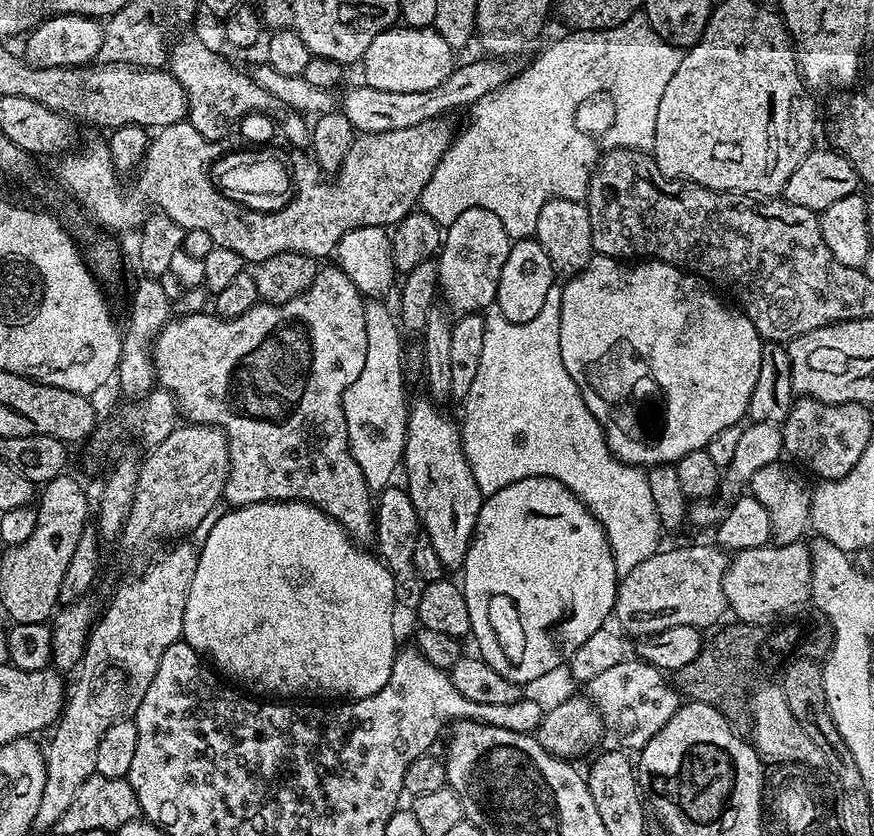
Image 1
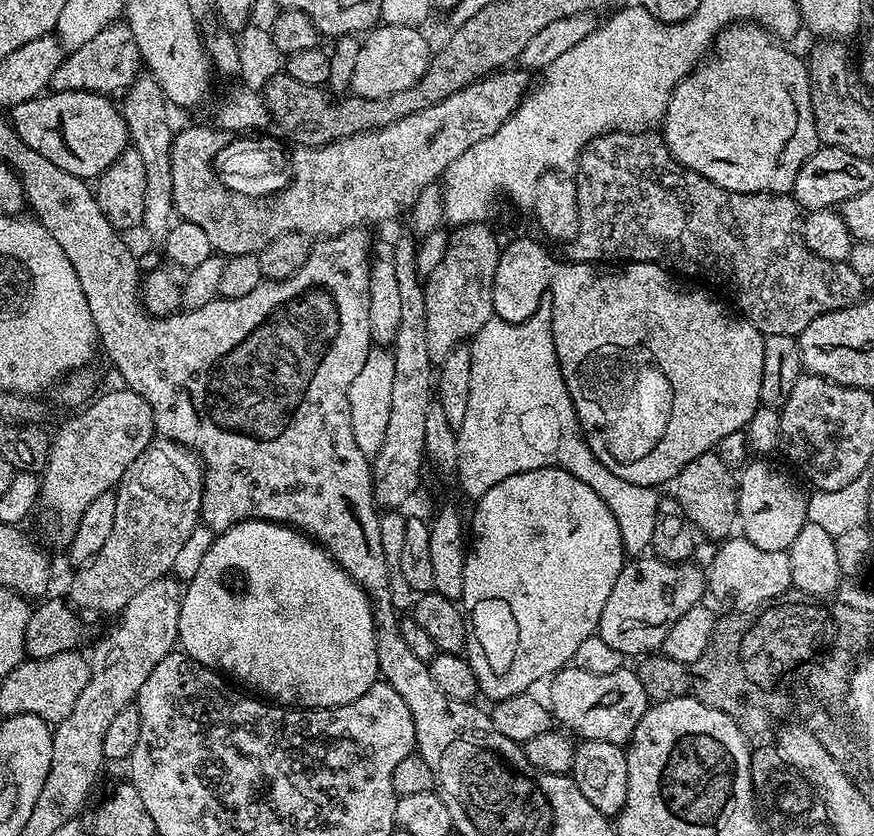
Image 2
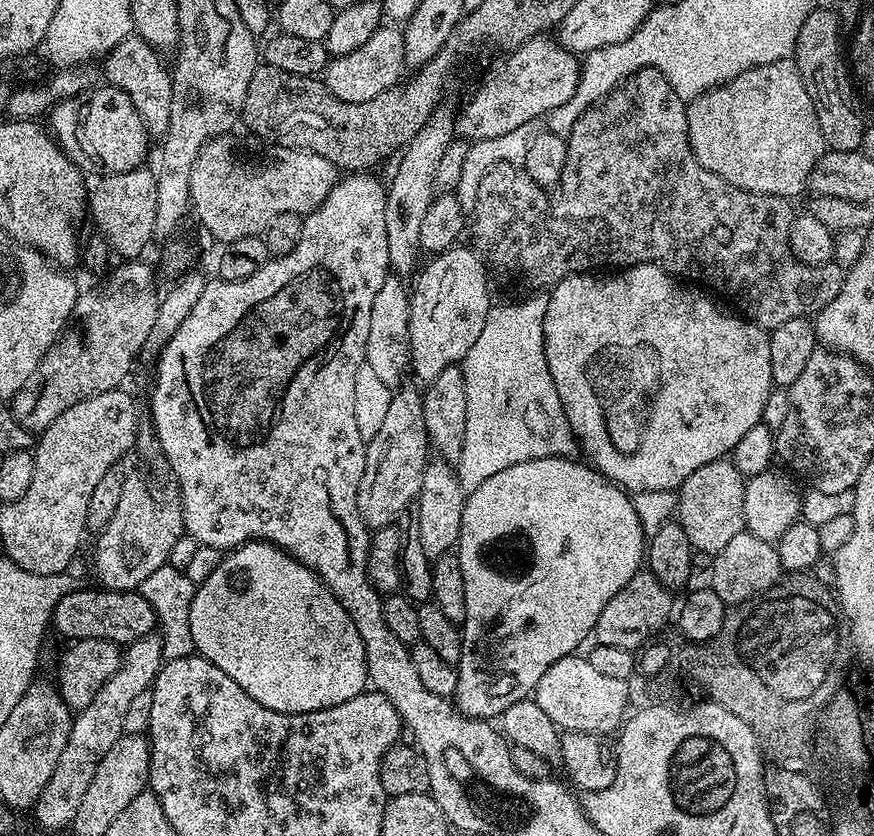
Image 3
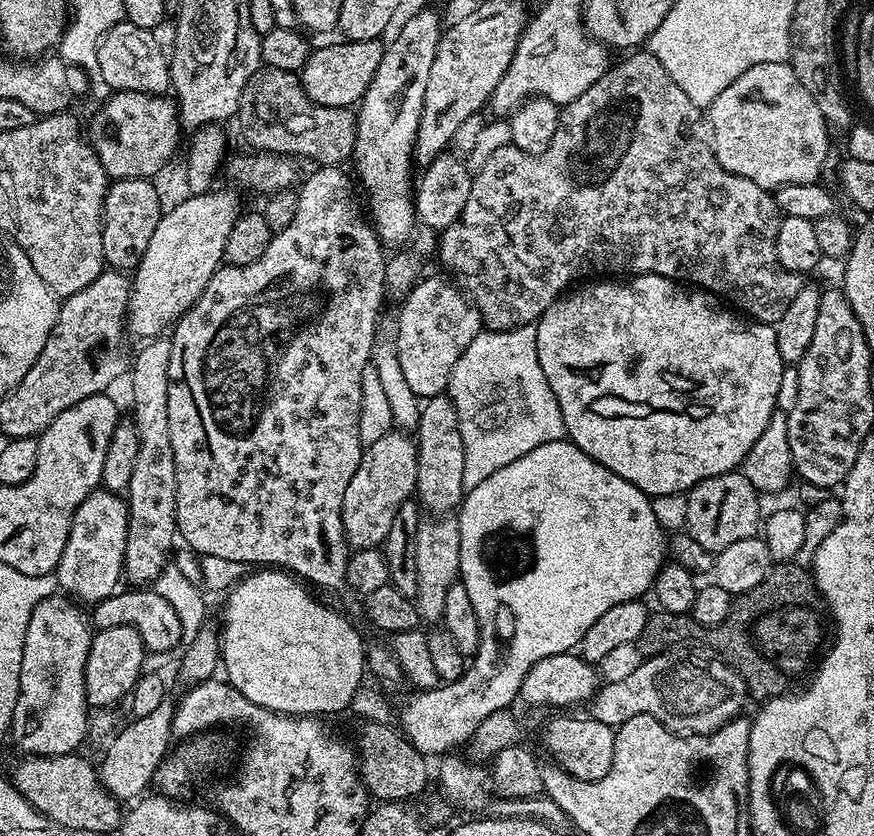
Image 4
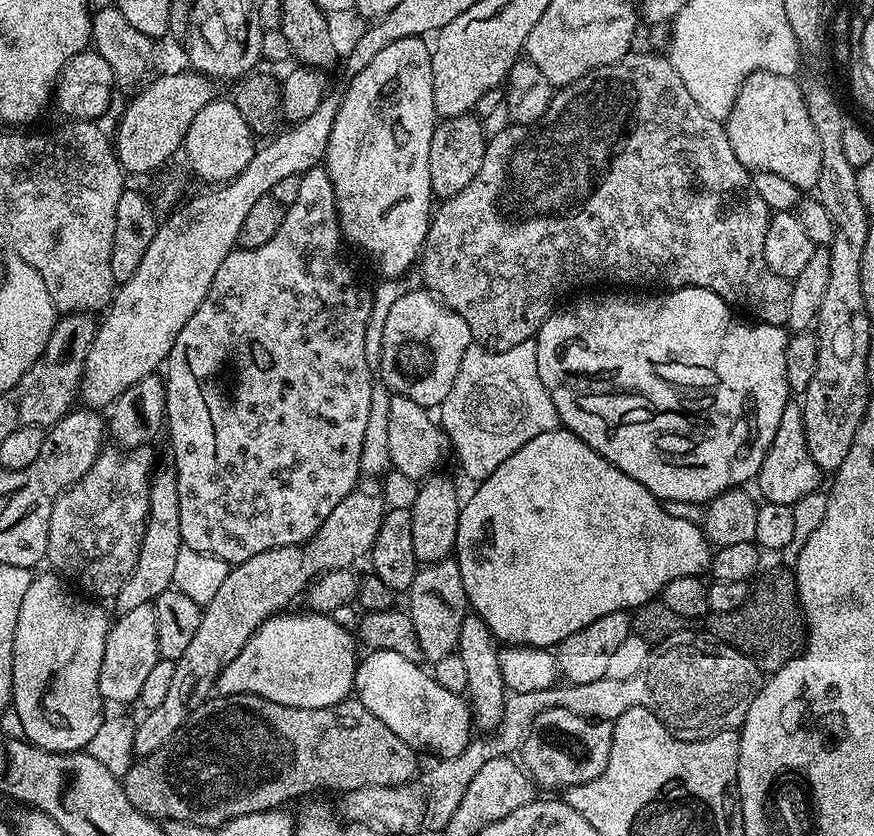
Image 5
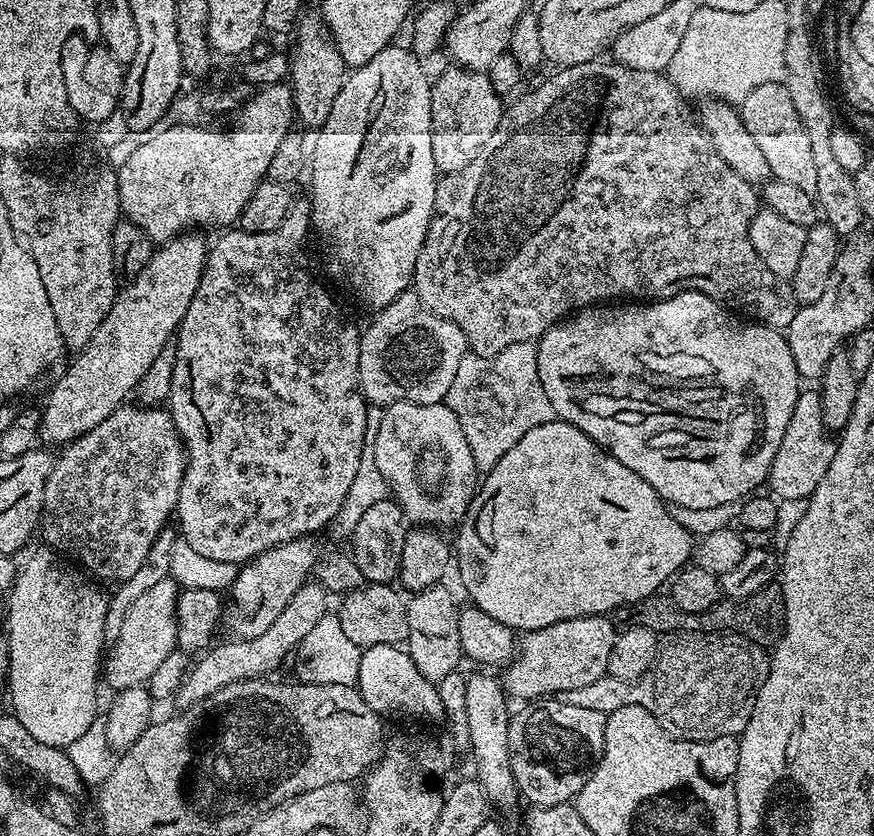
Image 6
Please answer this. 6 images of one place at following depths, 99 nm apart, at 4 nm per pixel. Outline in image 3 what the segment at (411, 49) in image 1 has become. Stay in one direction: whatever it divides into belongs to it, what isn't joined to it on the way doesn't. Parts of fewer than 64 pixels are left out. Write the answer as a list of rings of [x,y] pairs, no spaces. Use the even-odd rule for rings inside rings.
[[[381,26],[358,50],[329,59],[322,73],[324,84],[342,102],[370,102],[390,86],[401,83],[406,71],[404,63],[404,33],[399,27]]]

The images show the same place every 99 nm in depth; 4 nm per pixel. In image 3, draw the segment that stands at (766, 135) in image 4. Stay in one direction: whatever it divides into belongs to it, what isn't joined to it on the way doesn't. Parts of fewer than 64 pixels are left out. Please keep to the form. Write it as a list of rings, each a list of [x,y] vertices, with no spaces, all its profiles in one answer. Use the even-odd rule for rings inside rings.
[[[791,59],[746,70],[732,80],[703,92],[687,105],[687,109],[688,141],[698,162],[702,162],[706,170],[747,192],[793,198],[808,188],[810,170],[814,170],[818,158],[826,151],[822,130],[814,114],[814,102],[810,102],[810,94]]]

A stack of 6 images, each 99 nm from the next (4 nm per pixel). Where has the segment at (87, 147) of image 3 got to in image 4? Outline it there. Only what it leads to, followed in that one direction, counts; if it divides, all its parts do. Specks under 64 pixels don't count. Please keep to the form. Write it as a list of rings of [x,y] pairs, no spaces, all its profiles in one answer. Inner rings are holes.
[[[113,91],[101,104],[104,105],[97,110],[92,125],[87,125],[86,135],[109,177],[112,180],[156,178],[180,144],[182,127],[175,99],[150,92]]]

